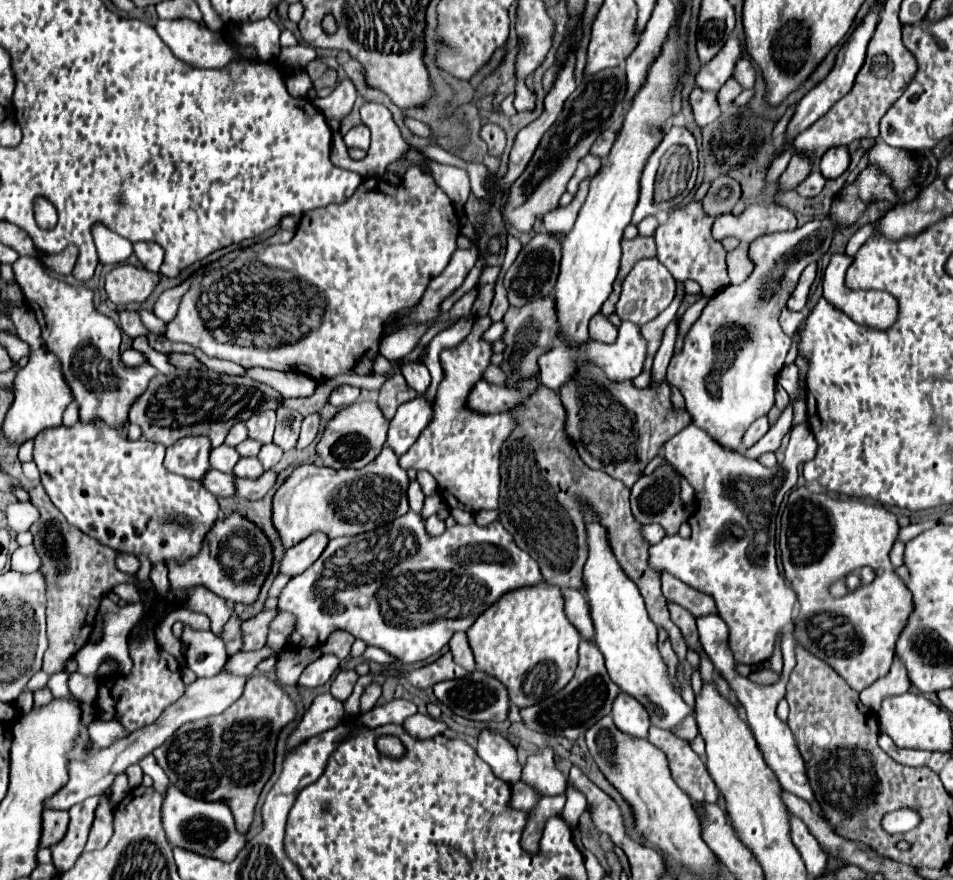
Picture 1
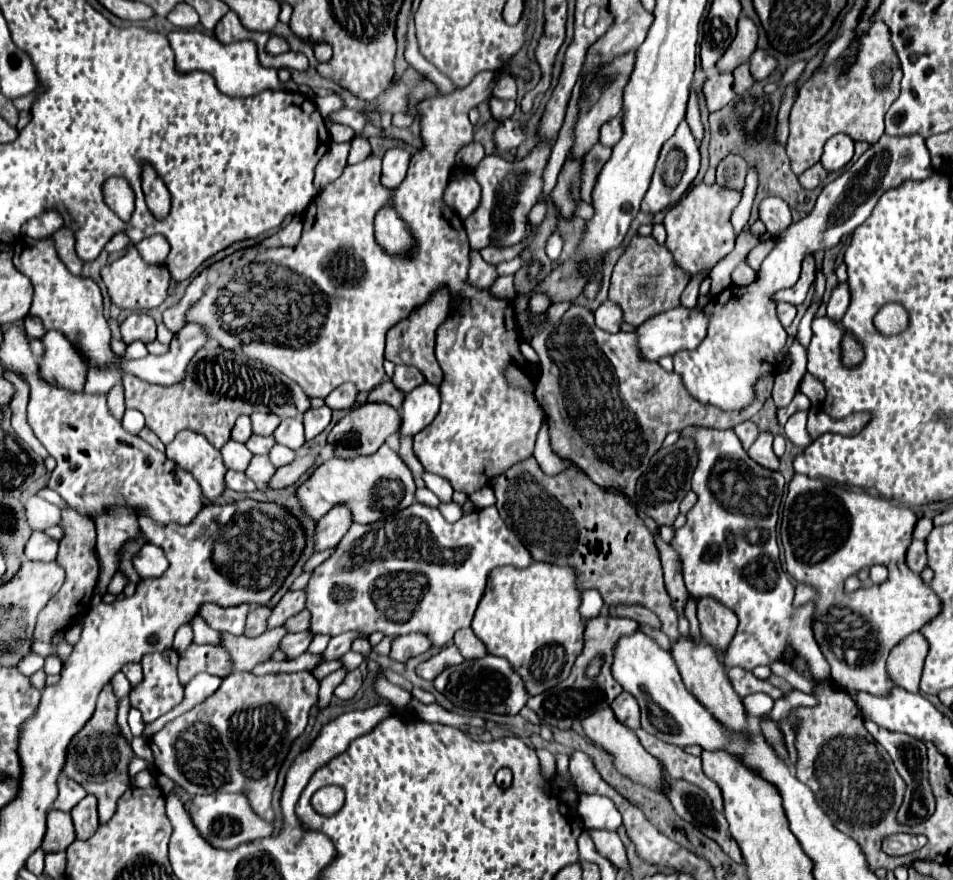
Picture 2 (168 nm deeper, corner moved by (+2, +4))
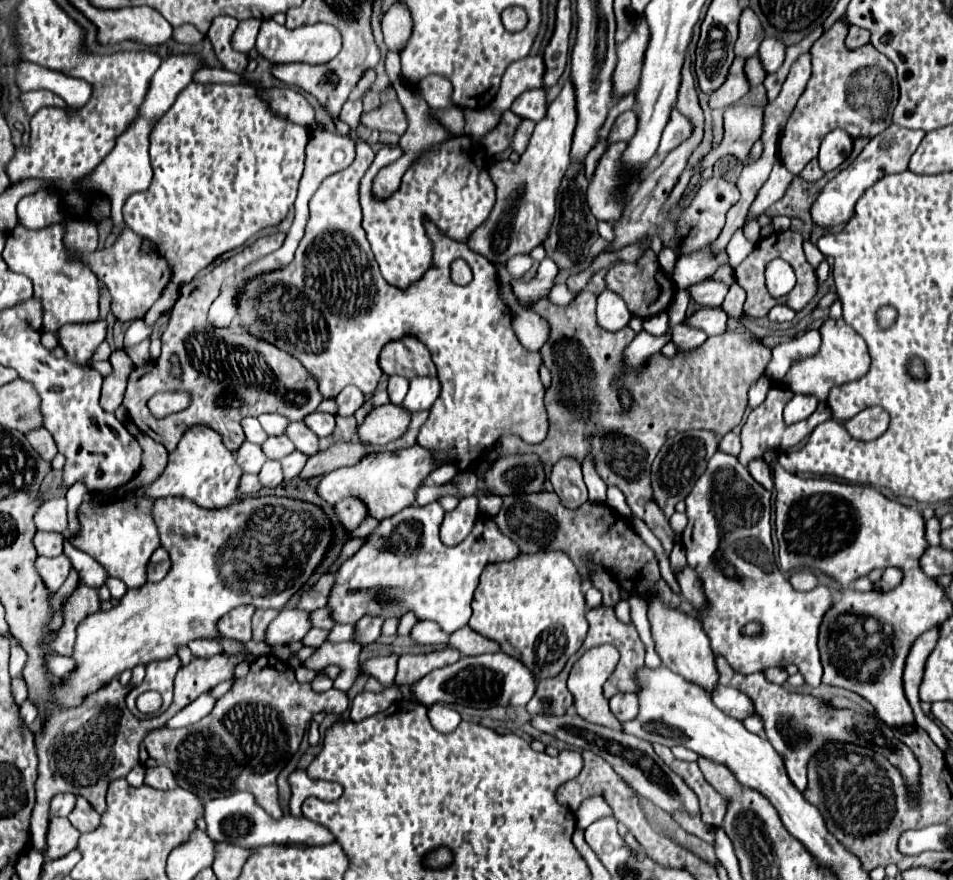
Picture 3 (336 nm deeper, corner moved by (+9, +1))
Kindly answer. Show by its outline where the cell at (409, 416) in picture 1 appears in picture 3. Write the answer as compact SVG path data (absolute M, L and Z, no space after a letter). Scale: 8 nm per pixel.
M417 377L411 381L409 391L401 403L405 411L419 413L419 411L429 411L435 399L439 397L439 381L437 377Z

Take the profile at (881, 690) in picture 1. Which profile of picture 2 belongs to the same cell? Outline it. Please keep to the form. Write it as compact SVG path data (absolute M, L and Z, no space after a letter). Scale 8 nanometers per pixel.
M914 632L904 638L888 656L888 672L896 686L906 688L908 692L920 692L918 682L922 676L922 666L928 654L928 640Z

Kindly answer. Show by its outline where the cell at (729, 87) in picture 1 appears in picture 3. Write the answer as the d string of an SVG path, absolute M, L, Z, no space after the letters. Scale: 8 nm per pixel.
M753 55L753 57L749 57L749 59L745 61L745 77L747 77L749 87L755 87L755 85L763 83L765 71L763 71L763 67L761 67L757 55Z

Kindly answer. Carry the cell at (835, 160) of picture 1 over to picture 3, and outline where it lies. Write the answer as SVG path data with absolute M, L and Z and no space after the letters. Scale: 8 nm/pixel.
M837 129L837 131L831 131L823 143L821 143L821 149L819 149L819 165L821 169L827 173L827 171L833 171L837 169L849 155L851 155L851 149L853 149L853 139Z

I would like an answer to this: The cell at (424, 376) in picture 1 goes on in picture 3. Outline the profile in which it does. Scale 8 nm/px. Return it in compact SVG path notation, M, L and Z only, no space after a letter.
M389 377L389 385L387 385L387 393L389 393L389 399L391 403L399 405L407 393L407 387L409 387L409 381L405 377Z

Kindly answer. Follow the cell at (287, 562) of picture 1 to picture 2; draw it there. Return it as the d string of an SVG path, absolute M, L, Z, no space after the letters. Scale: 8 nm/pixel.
M346 506L332 508L326 516L318 520L316 536L314 536L316 552L336 546L350 526L352 526L352 512Z

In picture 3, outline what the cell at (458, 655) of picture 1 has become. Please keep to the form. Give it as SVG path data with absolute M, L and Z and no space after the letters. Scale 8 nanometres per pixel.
M463 627L449 637L449 645L457 649L461 655L483 655L483 653L497 653L499 645L483 635L475 633L471 627Z

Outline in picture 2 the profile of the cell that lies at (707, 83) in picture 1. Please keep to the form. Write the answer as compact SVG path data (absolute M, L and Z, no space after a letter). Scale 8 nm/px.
M740 16L738 34L732 40L728 52L724 52L716 70L720 70L720 72L730 70L732 72L734 68L744 64L752 56L752 52L756 50L756 44L758 44L758 26L748 16Z

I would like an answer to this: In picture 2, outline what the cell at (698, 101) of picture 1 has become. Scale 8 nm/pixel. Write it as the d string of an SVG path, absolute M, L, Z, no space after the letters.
M712 72L712 76L708 76L704 84L704 96L710 112L724 108L736 98L732 84L734 84L732 72Z

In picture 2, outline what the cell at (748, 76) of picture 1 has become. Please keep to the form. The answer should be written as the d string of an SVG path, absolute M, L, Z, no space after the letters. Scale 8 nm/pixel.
M758 48L754 54L752 54L752 58L750 58L750 72L752 72L752 76L756 78L756 80L764 80L764 78L768 78L774 70L776 70L776 66L778 66L778 60L774 58L774 56L770 56L766 50L762 50L762 48Z

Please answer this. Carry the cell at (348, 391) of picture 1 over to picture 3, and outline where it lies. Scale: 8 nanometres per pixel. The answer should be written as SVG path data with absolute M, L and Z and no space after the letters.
M353 385L345 387L345 389L335 397L337 415L343 415L343 417L353 415L353 413L363 405L363 401L365 401L365 397L363 397L363 393L361 393L357 387L353 387Z

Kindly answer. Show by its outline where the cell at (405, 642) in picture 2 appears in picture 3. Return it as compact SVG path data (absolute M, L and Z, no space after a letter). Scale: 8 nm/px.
M417 621L411 629L411 639L419 645L447 645L449 635L443 633L433 621Z

